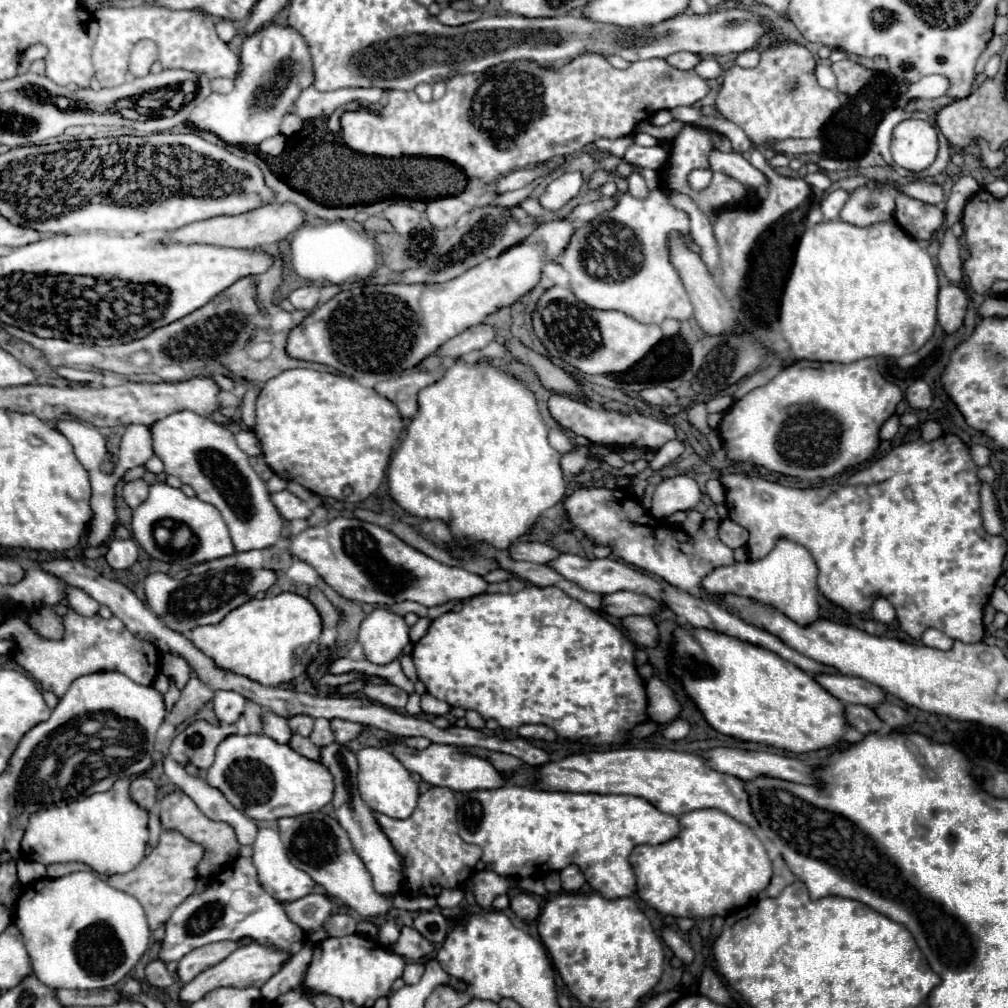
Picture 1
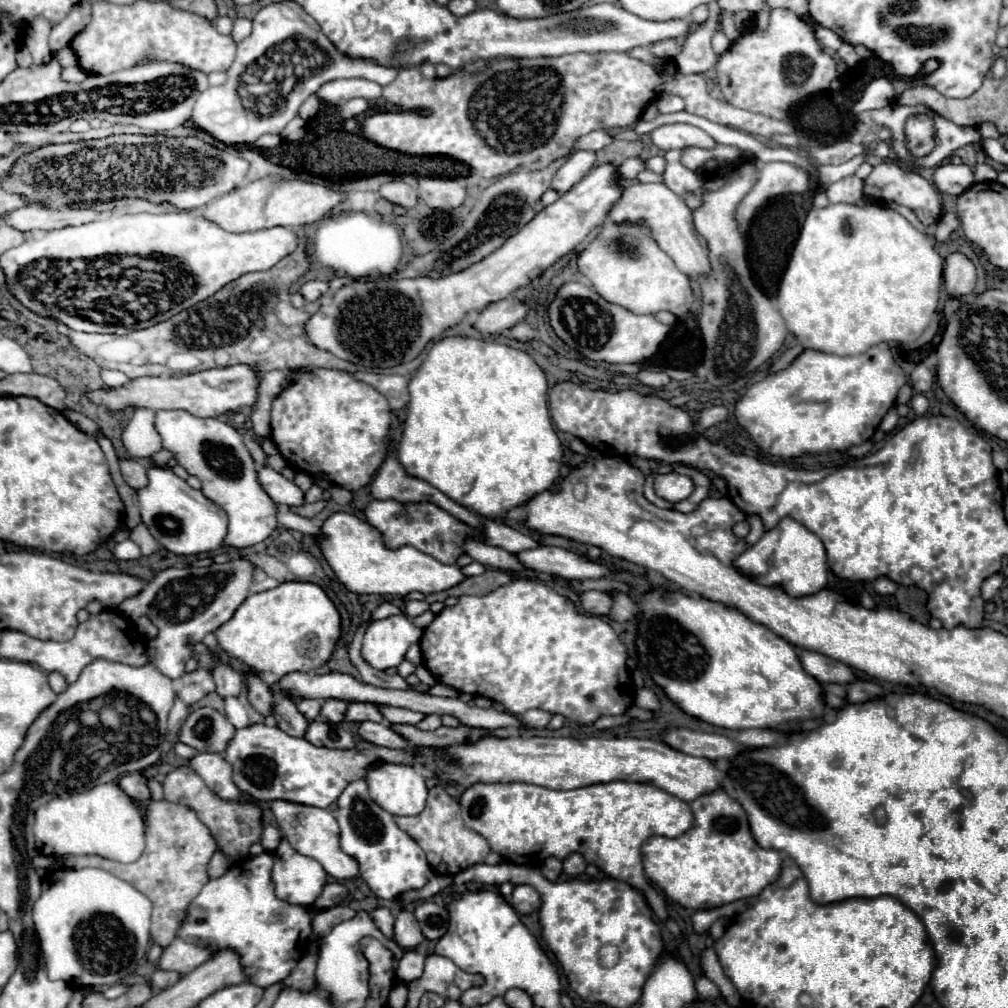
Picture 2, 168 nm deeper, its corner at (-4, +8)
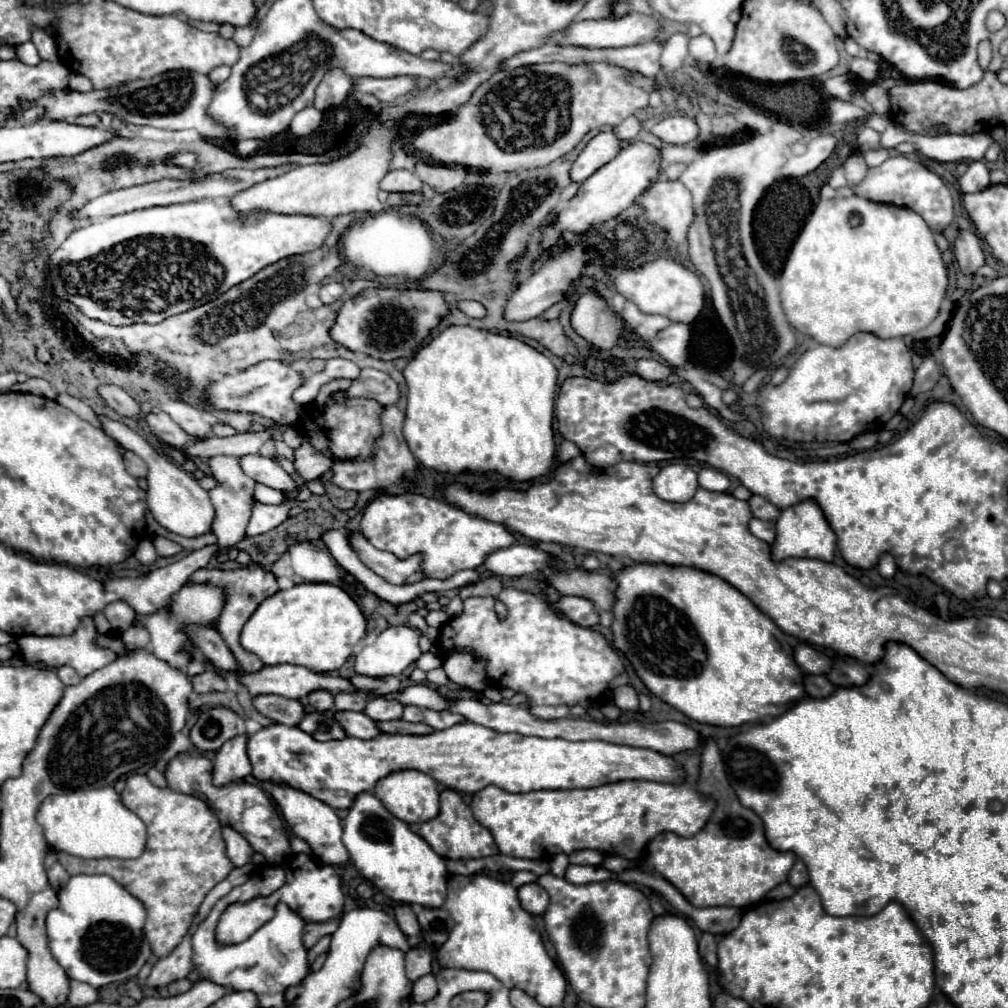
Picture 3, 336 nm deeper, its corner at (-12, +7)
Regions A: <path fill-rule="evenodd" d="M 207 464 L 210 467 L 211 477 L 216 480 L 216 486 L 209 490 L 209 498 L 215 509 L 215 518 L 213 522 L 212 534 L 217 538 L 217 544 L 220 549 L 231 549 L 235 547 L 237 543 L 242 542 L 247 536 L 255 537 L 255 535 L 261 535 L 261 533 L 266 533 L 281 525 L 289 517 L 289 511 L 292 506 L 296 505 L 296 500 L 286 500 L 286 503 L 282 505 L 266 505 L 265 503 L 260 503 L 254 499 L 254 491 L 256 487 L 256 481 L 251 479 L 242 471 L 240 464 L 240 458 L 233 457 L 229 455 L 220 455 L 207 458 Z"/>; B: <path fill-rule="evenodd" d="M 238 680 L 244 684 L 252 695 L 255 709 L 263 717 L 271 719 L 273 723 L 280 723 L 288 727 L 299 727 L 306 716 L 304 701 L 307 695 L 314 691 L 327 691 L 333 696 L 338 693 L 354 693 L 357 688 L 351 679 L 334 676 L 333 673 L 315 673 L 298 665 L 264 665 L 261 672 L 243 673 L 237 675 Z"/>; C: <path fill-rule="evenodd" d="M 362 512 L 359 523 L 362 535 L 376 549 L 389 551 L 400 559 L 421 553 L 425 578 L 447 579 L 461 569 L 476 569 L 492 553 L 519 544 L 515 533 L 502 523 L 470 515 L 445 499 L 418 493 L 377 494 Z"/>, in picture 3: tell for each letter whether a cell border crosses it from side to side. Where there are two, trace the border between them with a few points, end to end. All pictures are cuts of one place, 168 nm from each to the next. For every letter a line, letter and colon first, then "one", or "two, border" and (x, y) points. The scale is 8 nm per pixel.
A: two, border (255, 501), (246, 527), (247, 535)
B: two, border (253, 697), (258, 694), (278, 694), (303, 701)
C: one

